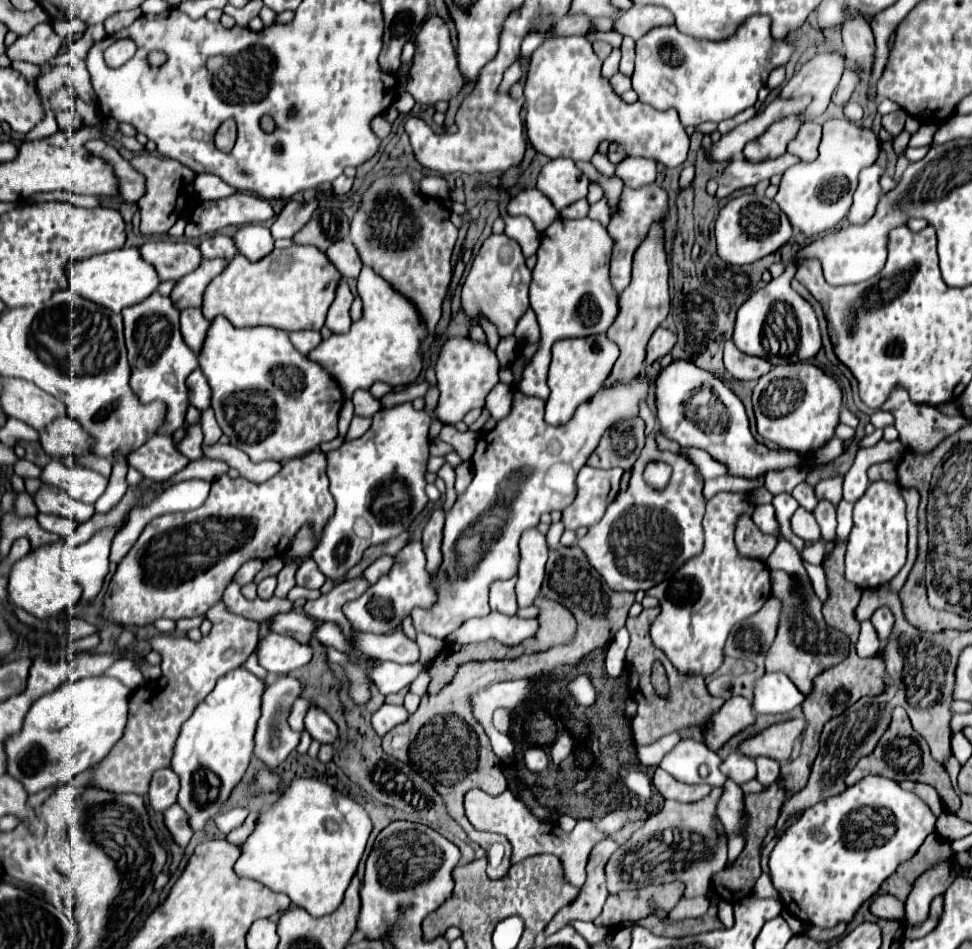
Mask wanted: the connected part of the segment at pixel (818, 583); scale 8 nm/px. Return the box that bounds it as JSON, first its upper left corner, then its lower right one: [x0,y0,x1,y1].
[803,561,828,603]

